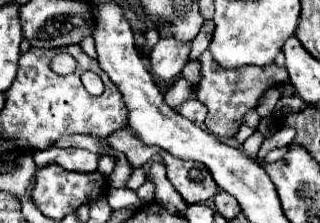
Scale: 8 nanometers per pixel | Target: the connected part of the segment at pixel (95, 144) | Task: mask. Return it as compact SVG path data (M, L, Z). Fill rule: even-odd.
M63 136L59 138L55 144L51 146L57 146L57 148L69 148L69 146L75 146L75 148L87 148L87 150L93 150L93 152L101 152L105 148L109 148L107 140L95 140L91 136Z

